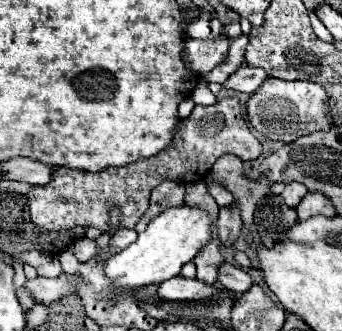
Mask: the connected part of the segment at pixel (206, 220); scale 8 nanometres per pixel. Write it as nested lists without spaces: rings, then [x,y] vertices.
[[[172,208],[156,216],[148,228],[138,234],[138,240],[126,250],[110,256],[104,264],[104,276],[112,282],[116,292],[136,290],[150,284],[162,284],[180,274],[182,266],[190,262],[196,252],[210,240],[210,216],[198,208]]]

